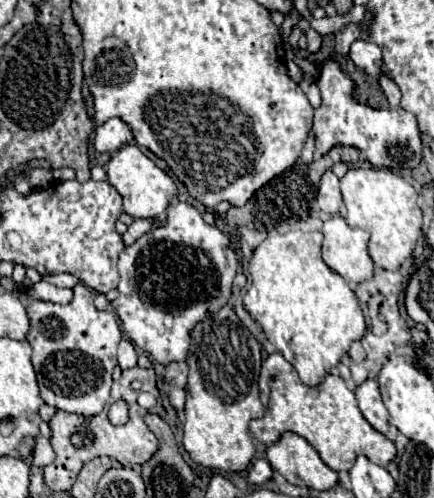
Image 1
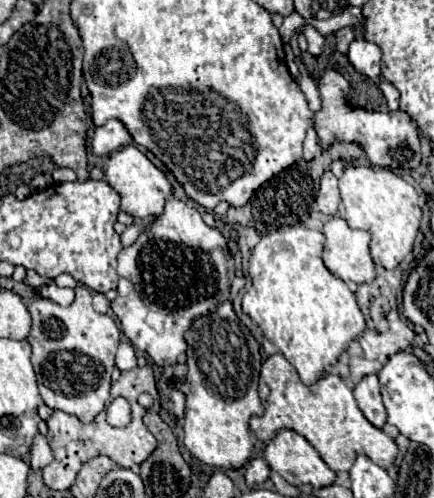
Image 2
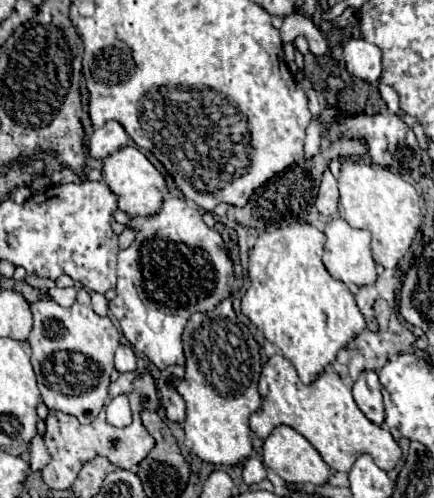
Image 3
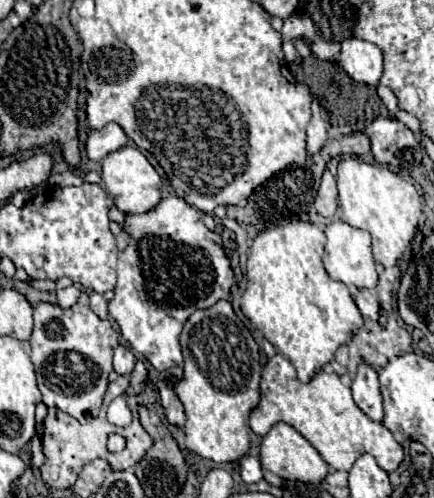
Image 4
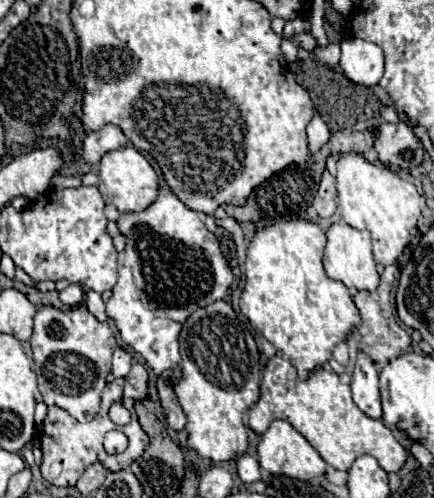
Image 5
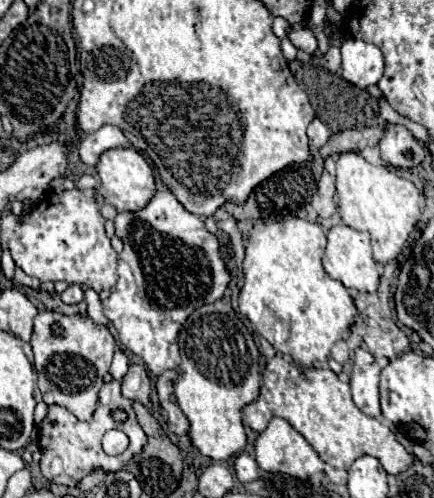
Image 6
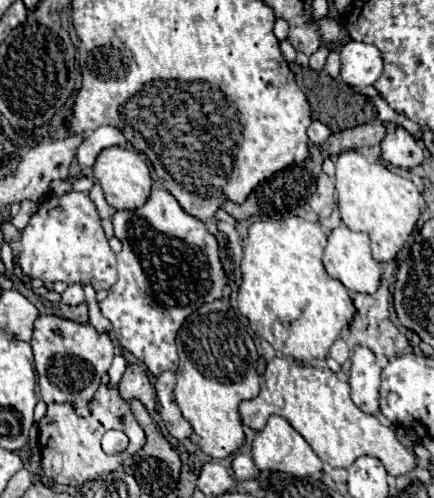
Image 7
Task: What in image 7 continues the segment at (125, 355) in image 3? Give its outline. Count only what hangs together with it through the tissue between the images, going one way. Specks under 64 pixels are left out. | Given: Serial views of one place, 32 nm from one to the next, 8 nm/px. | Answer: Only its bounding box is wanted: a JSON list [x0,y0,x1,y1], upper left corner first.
[108,356,126,386]

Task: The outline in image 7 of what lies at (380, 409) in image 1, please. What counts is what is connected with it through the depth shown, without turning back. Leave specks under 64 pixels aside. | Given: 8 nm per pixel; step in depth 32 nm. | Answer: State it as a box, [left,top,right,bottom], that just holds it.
[350,346,382,414]

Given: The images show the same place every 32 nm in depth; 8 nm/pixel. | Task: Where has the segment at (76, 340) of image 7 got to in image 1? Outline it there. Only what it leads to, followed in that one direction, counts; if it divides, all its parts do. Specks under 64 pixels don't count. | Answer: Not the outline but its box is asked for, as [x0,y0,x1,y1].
[26,284,122,418]

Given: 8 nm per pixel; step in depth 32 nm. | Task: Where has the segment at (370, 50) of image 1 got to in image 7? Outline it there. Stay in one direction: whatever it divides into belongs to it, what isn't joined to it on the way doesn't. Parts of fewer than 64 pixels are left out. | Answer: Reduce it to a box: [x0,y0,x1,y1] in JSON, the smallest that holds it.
[342,42,382,88]

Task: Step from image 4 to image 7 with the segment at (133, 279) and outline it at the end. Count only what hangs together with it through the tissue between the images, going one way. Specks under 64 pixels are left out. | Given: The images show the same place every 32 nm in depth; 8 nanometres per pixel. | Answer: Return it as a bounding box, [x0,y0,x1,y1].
[100,188,226,376]

